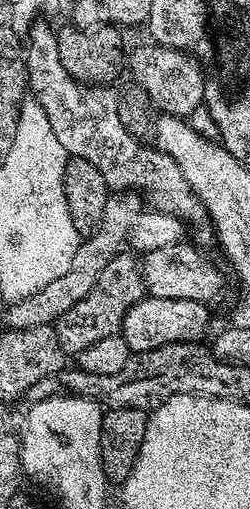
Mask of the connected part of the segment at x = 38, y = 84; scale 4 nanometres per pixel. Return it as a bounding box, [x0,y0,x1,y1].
[24,24,120,163]

